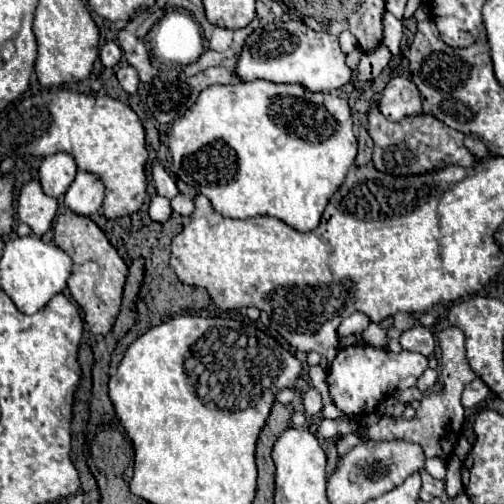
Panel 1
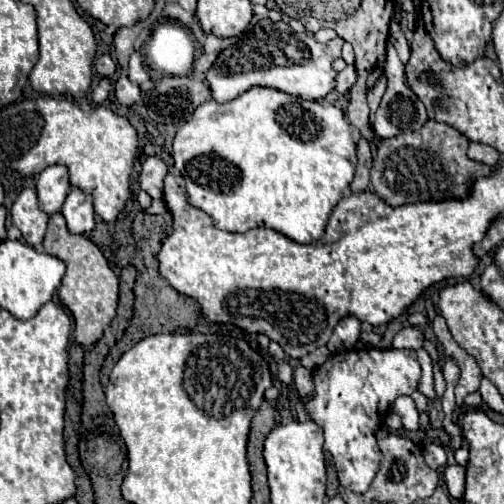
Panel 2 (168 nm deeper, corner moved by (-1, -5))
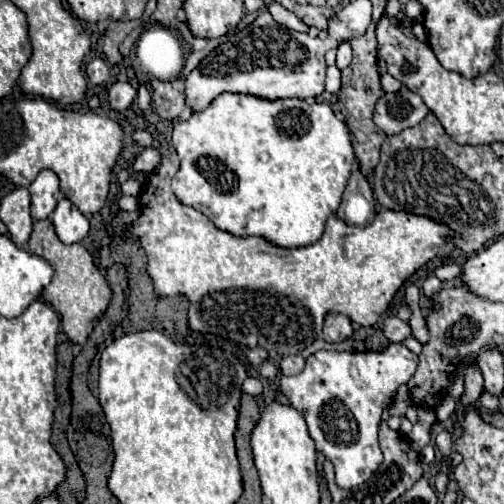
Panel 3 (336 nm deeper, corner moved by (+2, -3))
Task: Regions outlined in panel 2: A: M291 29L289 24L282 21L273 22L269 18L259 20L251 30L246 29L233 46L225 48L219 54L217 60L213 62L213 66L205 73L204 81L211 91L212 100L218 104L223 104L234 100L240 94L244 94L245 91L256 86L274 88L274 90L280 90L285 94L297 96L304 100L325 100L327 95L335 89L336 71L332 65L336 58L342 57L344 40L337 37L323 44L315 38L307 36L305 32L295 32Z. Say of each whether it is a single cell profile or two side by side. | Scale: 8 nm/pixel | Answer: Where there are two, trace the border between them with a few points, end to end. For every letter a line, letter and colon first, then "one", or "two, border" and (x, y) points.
A: one

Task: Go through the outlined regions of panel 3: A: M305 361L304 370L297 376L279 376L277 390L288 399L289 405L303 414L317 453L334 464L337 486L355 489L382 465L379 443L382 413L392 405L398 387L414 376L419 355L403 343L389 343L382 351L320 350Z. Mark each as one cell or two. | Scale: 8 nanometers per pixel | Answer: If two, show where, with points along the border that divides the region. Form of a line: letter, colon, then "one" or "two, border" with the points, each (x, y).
A: one

